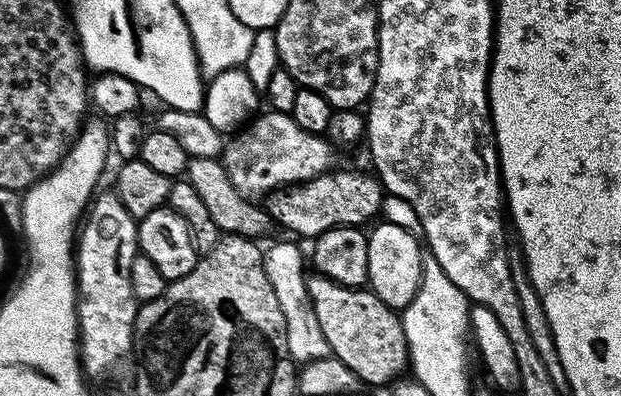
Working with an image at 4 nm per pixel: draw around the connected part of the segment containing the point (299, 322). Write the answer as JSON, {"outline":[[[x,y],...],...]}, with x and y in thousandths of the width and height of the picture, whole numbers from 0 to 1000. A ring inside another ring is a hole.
{"outline":[[[470,606],[452,609],[433,629],[428,626],[427,687],[438,727],[443,730],[443,750],[448,753],[449,775],[456,783],[456,801],[462,823],[464,889],[469,891],[473,914],[498,914],[504,907],[517,907],[531,894],[525,854],[507,803],[504,765],[494,740],[488,679],[488,649],[483,629]]]}

